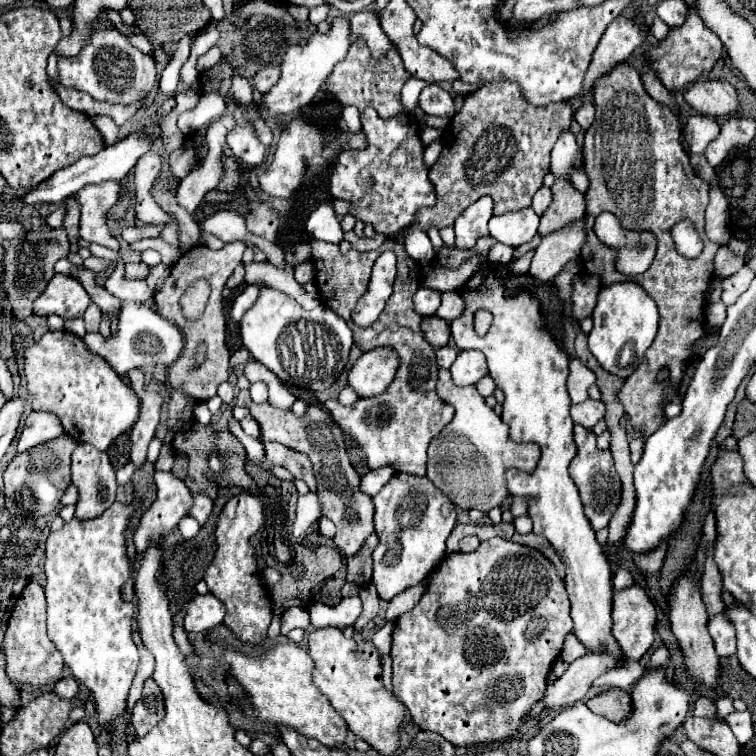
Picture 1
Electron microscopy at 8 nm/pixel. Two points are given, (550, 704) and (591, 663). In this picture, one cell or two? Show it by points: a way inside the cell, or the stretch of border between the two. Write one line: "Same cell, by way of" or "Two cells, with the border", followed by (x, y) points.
Same cell, by way of (568, 681)

